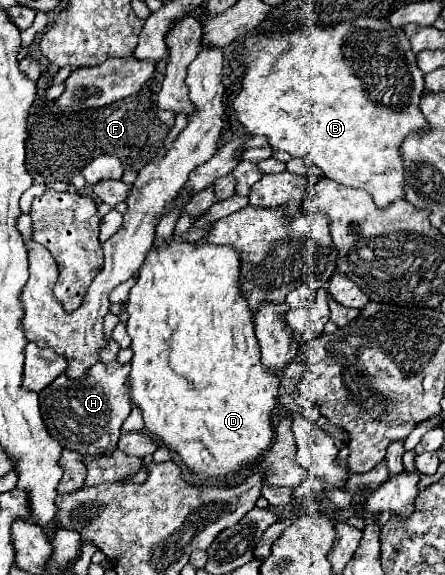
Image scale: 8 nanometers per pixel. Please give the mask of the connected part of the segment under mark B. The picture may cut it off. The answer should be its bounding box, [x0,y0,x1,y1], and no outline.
[232,17,426,207]

